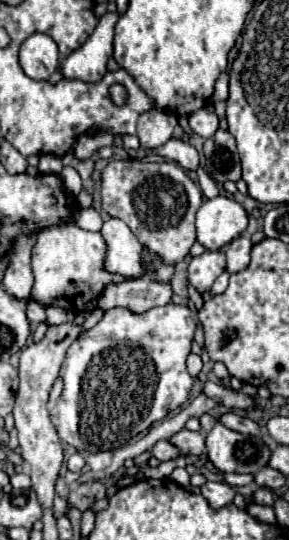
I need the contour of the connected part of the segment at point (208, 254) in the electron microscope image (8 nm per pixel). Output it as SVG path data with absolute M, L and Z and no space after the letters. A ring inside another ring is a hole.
M204 251L200 257L194 257L188 265L188 279L196 291L208 291L218 275L226 269L226 257L222 251Z

